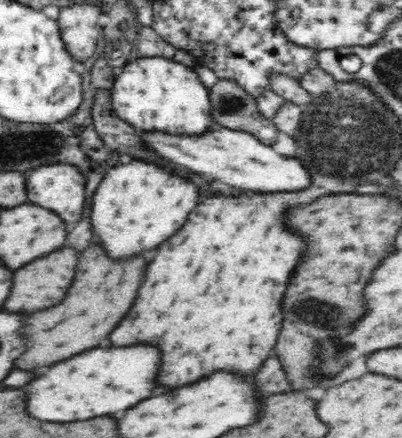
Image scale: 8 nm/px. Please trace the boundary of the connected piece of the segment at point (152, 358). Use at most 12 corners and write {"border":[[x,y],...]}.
{"border":[[90,349],[30,383],[40,421],[84,421],[154,391],[158,349]]}

